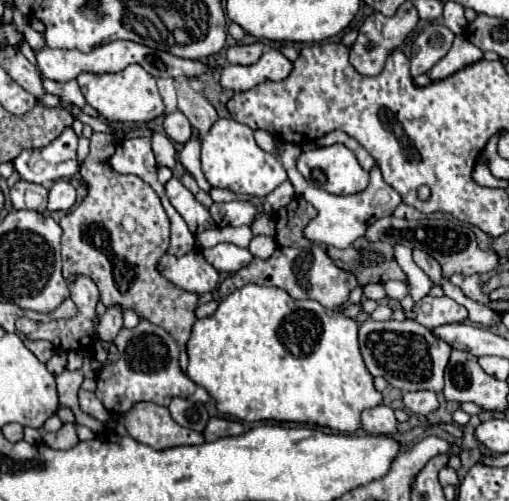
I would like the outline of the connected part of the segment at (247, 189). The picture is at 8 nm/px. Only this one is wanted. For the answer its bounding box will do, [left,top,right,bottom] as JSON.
[202,118,288,198]

